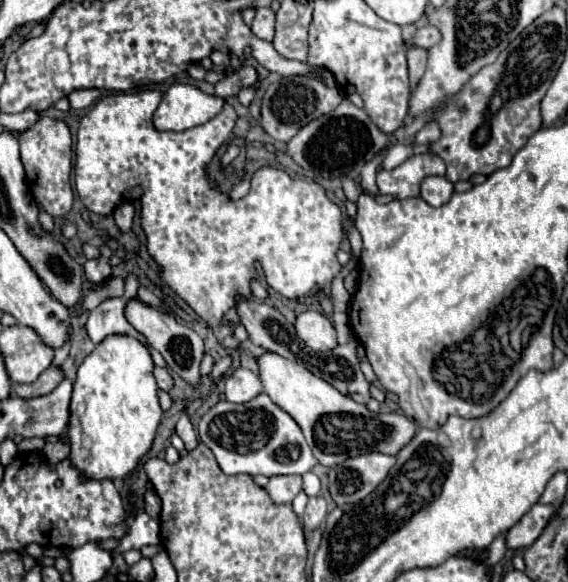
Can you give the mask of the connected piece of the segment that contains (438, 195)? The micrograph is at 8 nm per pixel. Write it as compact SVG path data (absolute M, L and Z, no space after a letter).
M429 175L421 183L421 197L433 207L445 205L451 199L451 195L453 195L453 183L447 177Z

